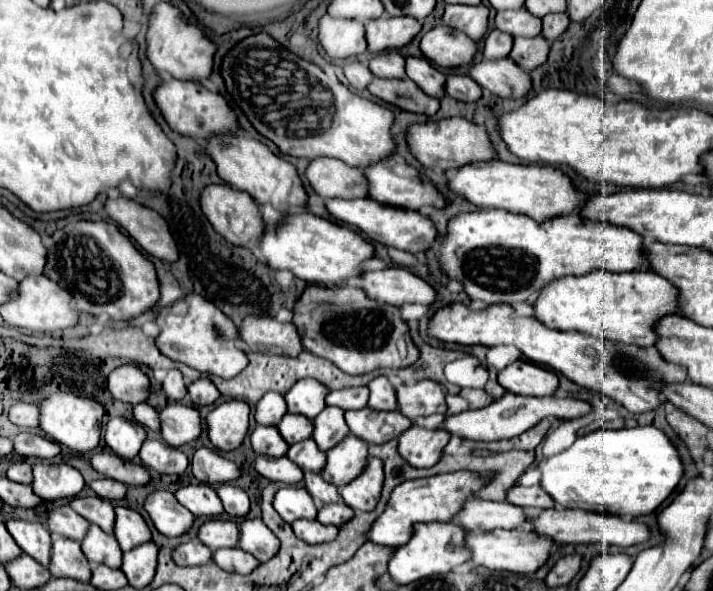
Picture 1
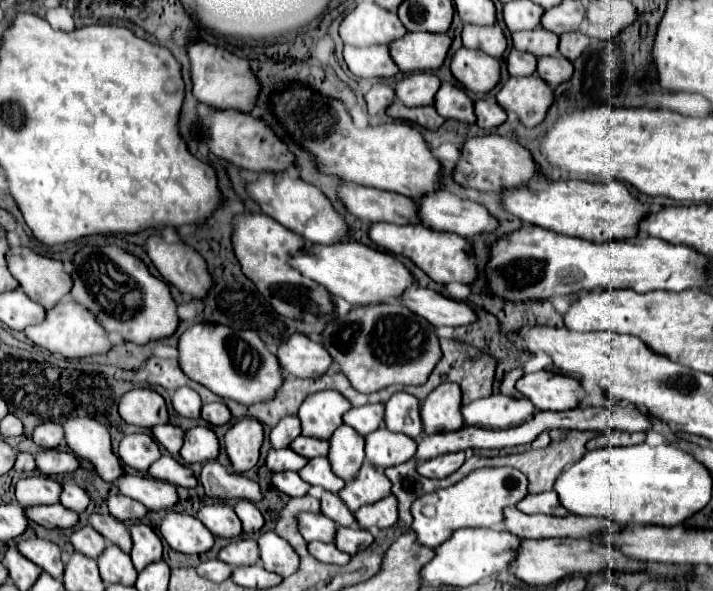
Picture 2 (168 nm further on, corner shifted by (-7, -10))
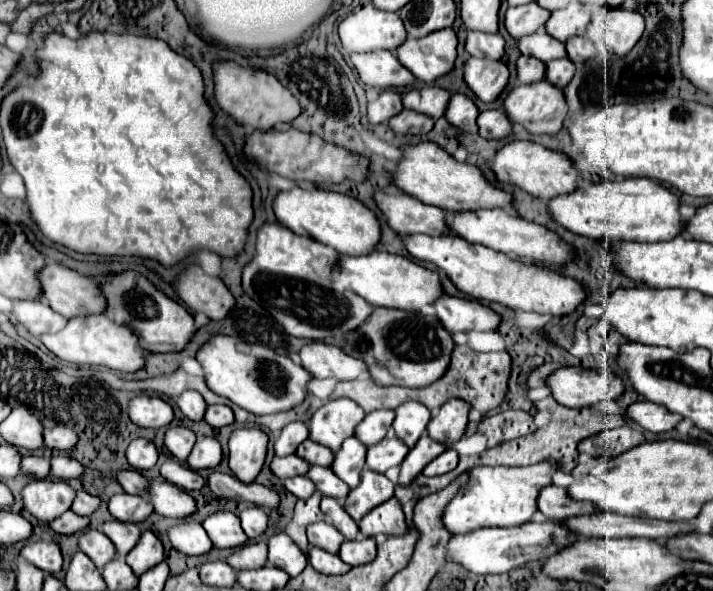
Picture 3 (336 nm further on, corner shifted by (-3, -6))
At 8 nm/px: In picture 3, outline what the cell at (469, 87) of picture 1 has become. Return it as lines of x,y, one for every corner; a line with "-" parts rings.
500,110
482,112
478,116
478,126
480,126
480,136
486,140
500,140
512,132
512,124
508,116

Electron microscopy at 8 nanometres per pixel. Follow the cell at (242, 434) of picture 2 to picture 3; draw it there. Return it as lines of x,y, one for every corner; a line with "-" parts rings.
238,428
230,436
230,470
244,482
254,482
260,474
266,450
268,436
260,428

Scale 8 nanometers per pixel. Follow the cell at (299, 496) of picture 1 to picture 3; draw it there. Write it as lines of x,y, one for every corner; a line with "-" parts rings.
316,522
308,526
308,542
310,546
318,546
318,548
324,548
326,552
338,554
340,544
344,542
344,536
340,536
340,532
332,528
332,524

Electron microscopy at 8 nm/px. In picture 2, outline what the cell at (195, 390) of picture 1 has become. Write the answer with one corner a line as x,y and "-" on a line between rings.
210,402
210,404
202,406
202,420
210,422
214,426
226,424
230,418
232,418
232,414
224,402

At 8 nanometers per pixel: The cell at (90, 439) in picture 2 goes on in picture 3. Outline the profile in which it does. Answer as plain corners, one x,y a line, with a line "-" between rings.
122,470
116,474
118,482
122,484
122,488
128,492
128,494
138,494
138,496
148,496
148,480
138,474
136,470

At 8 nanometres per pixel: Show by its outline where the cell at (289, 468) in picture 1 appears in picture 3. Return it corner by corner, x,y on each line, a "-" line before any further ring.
296,476
296,478
288,478
284,480
284,486
288,492
292,492
296,498
308,498
316,492
316,486
310,478
306,476

